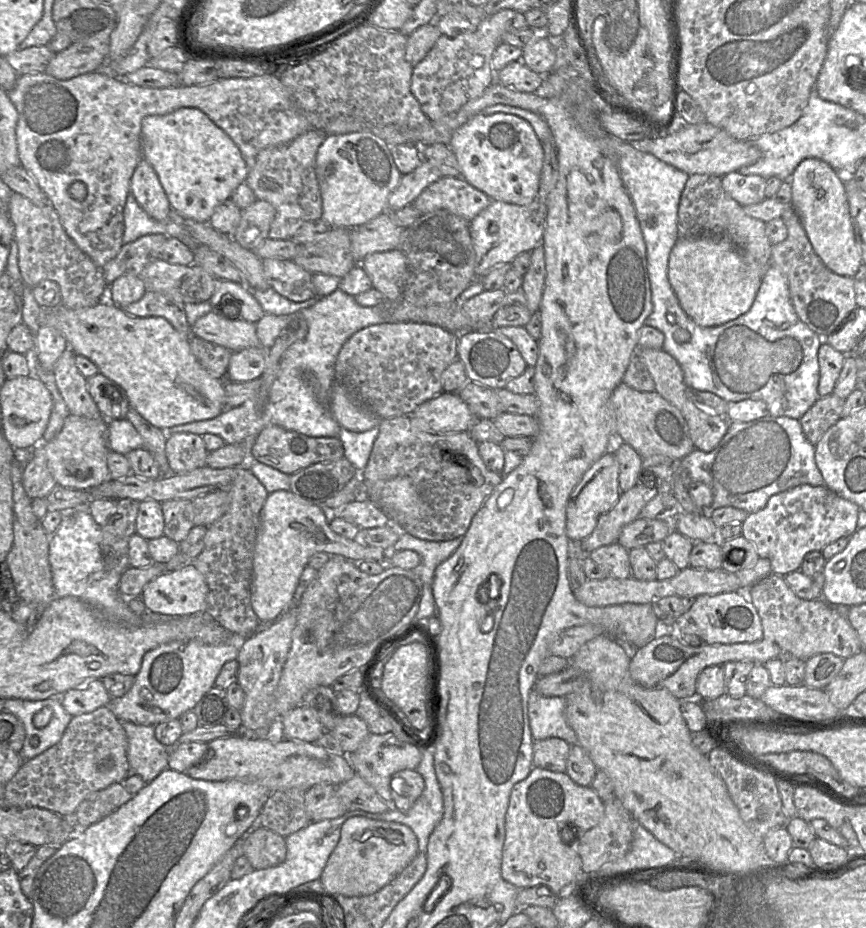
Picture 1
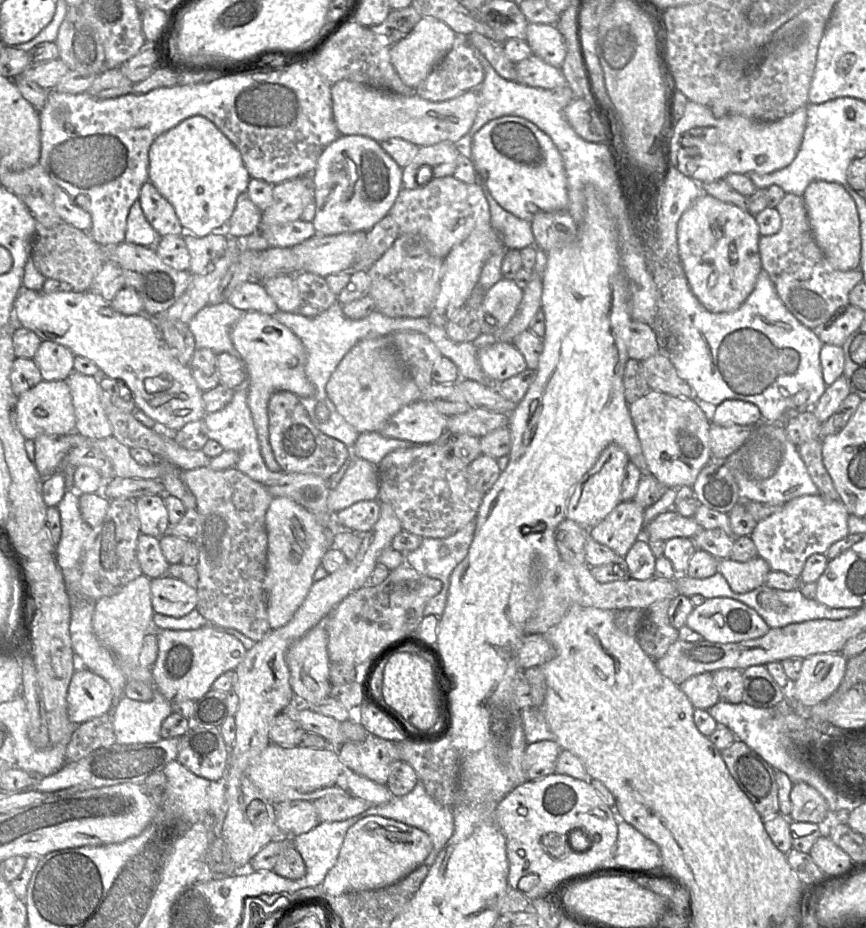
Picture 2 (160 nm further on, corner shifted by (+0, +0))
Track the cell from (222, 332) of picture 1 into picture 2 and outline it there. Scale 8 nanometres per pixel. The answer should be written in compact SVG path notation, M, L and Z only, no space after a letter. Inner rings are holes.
M246 311L233 325L230 337L235 349L244 361L250 380L247 403L252 414L261 455L267 468L282 471L269 443L268 403L273 393L289 391L301 397L311 397L315 387L305 373L307 352L301 339L272 315L257 311Z

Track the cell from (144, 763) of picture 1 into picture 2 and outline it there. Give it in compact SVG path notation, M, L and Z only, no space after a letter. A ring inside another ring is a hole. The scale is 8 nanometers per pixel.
M157 689L150 701L124 696L113 711L116 743L122 745L155 743L162 739L161 725L173 713L171 703Z

